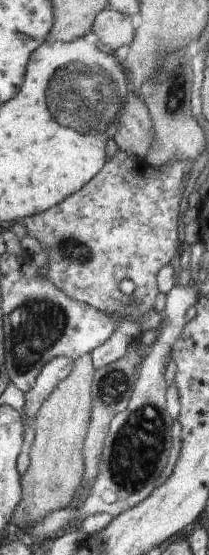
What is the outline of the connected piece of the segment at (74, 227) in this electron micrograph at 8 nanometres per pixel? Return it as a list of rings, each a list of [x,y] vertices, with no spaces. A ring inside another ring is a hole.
[[[118,151],[114,158],[107,158],[106,164],[103,169],[90,181],[87,182],[78,192],[71,194],[68,198],[65,198],[61,203],[56,206],[45,210],[37,215],[32,215],[24,218],[24,226],[26,226],[30,237],[39,240],[43,244],[43,252],[48,253],[48,277],[54,286],[57,286],[66,296],[69,296],[75,301],[80,301],[94,307],[96,310],[105,312],[105,314],[122,313],[129,303],[134,302],[137,305],[137,310],[140,313],[146,313],[149,310],[154,309],[154,302],[156,302],[156,296],[158,296],[159,288],[157,285],[158,271],[166,265],[170,265],[174,255],[181,250],[182,234],[178,232],[178,210],[180,208],[180,200],[182,200],[182,193],[185,190],[185,181],[192,170],[193,164],[190,161],[176,161],[173,165],[166,164],[162,168],[158,169],[150,165],[146,160],[140,160],[131,156],[128,156],[125,152]],[[124,278],[132,280],[136,284],[135,290],[131,295],[127,295],[120,291],[118,285]]]

